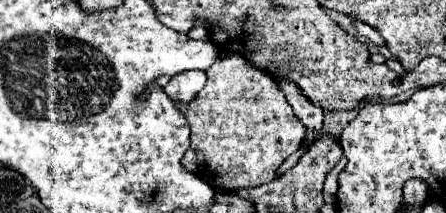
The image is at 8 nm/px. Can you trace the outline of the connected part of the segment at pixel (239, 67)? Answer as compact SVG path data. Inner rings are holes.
M237 54L219 56L207 70L205 88L189 104L177 102L177 106L181 106L181 112L185 112L185 118L191 126L191 148L195 150L199 162L197 176L219 192L255 188L271 182L285 158L297 152L301 142L305 140L305 126L301 126L299 118L293 114L293 108L285 100L283 90L271 76L253 70L253 66L249 66L249 62L245 62L245 58Z

